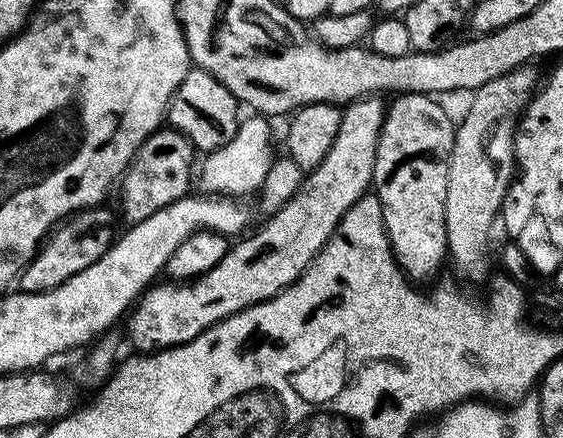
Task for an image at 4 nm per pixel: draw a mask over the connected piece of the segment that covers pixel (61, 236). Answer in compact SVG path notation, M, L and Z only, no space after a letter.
M88 209L68 215L50 232L49 238L38 248L37 254L23 269L17 283L25 291L52 291L63 274L74 273L96 263L111 246L111 215L104 209Z

